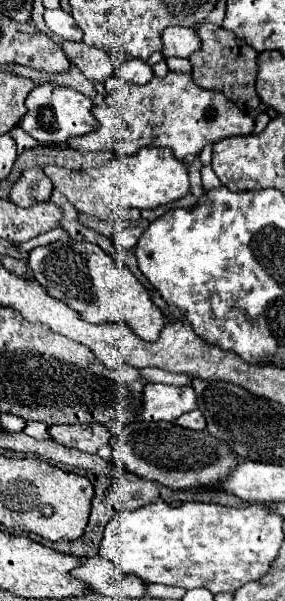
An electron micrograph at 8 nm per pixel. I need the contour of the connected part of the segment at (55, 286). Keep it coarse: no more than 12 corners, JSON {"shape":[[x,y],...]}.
{"shape":[[90,242],[34,248],[32,278],[90,324],[156,342],[164,316]]}

